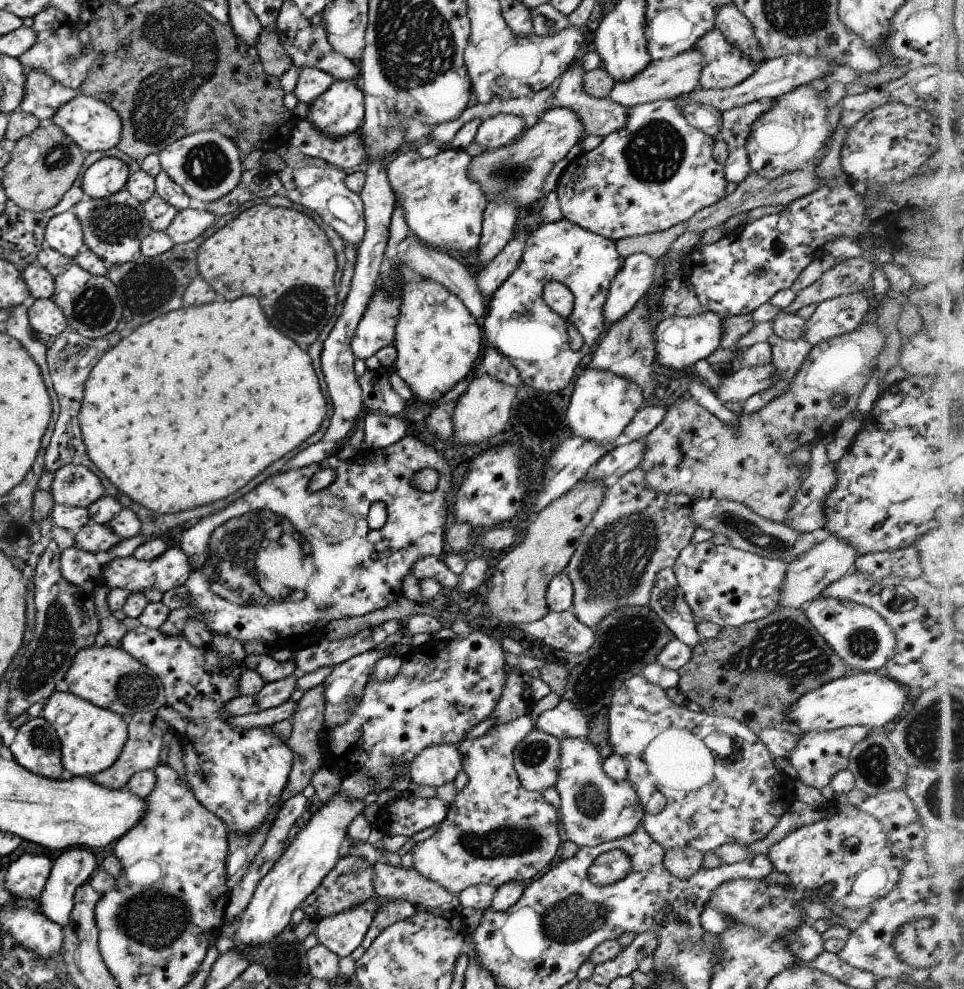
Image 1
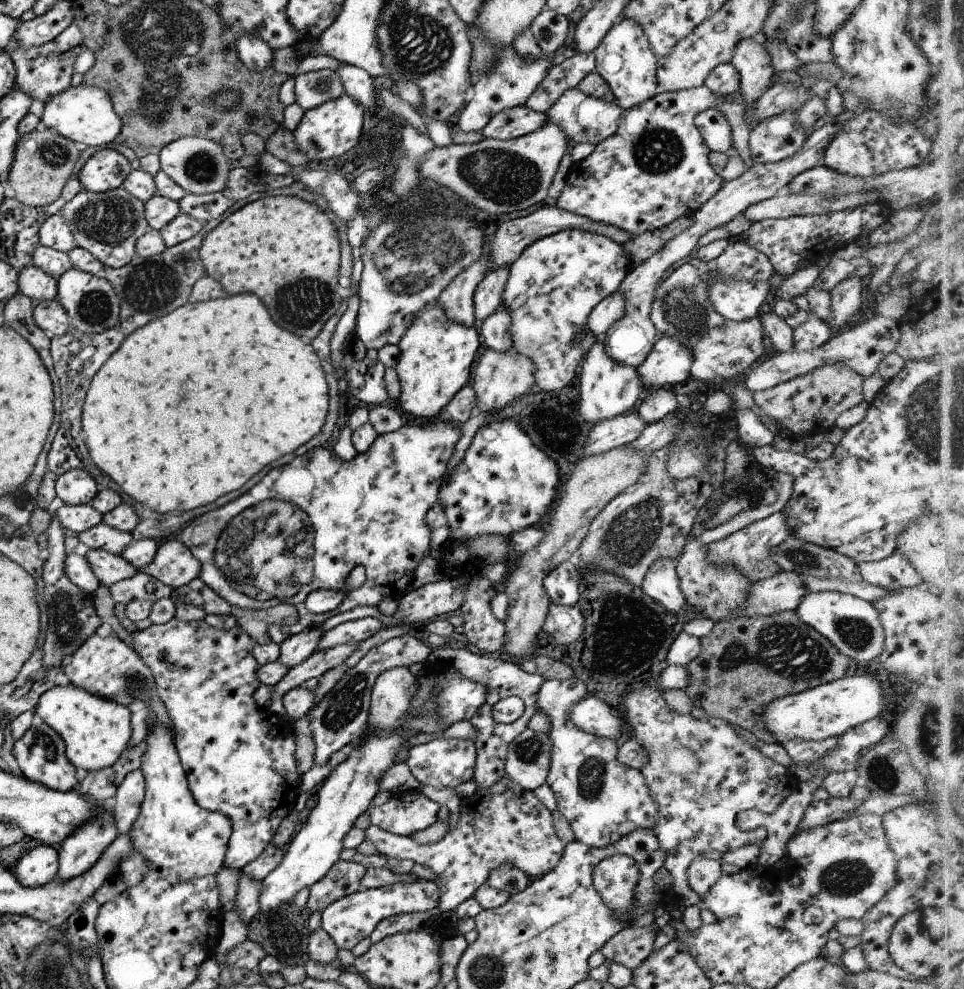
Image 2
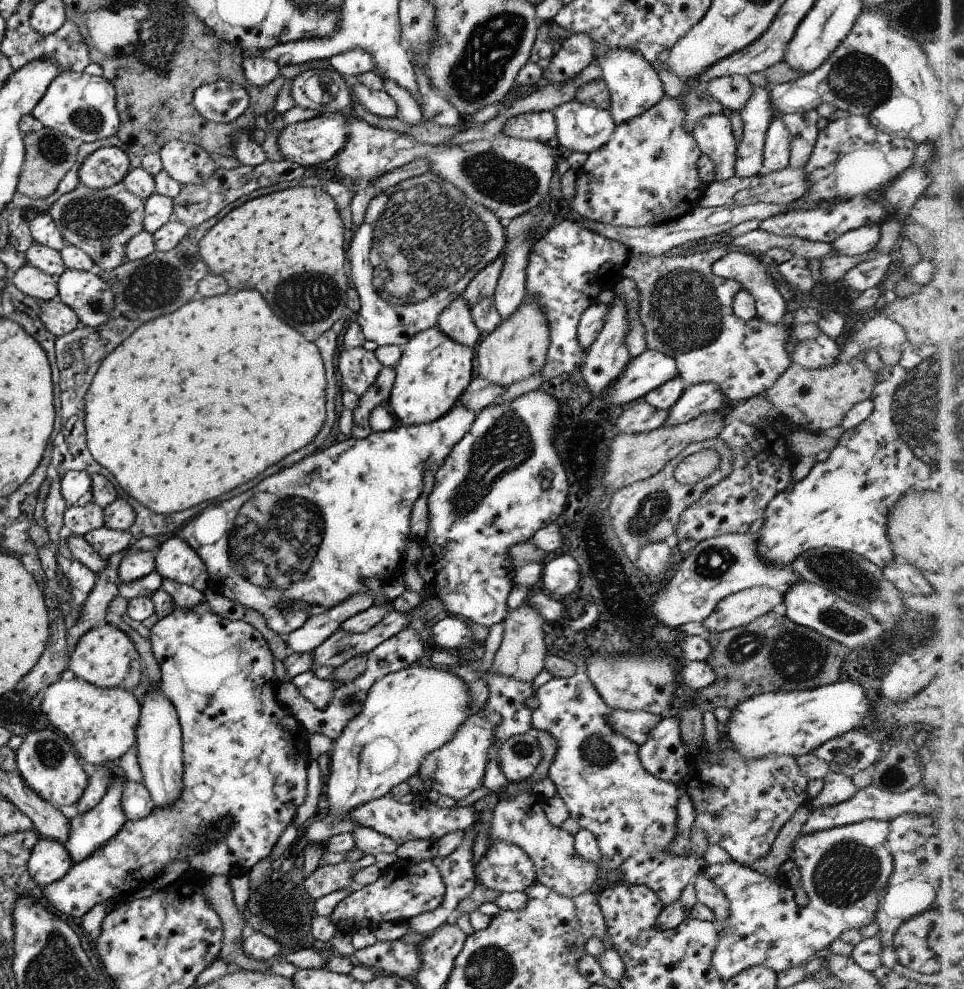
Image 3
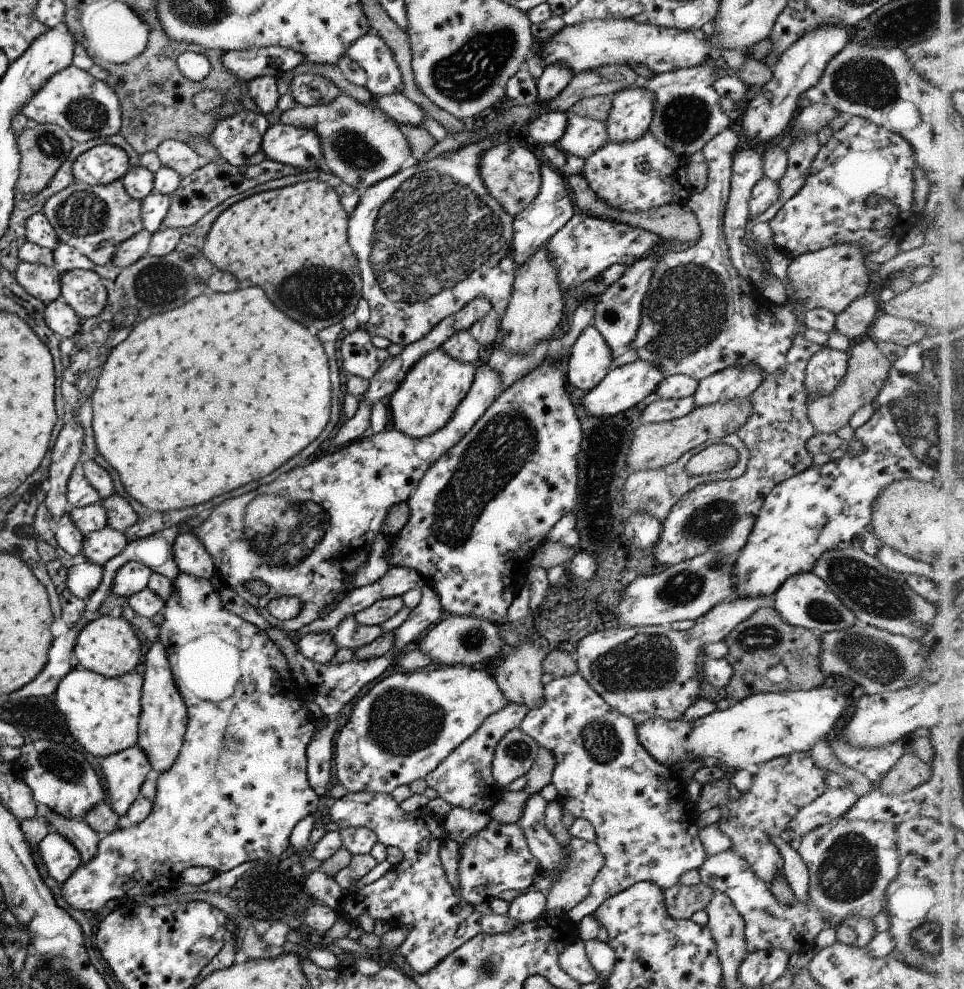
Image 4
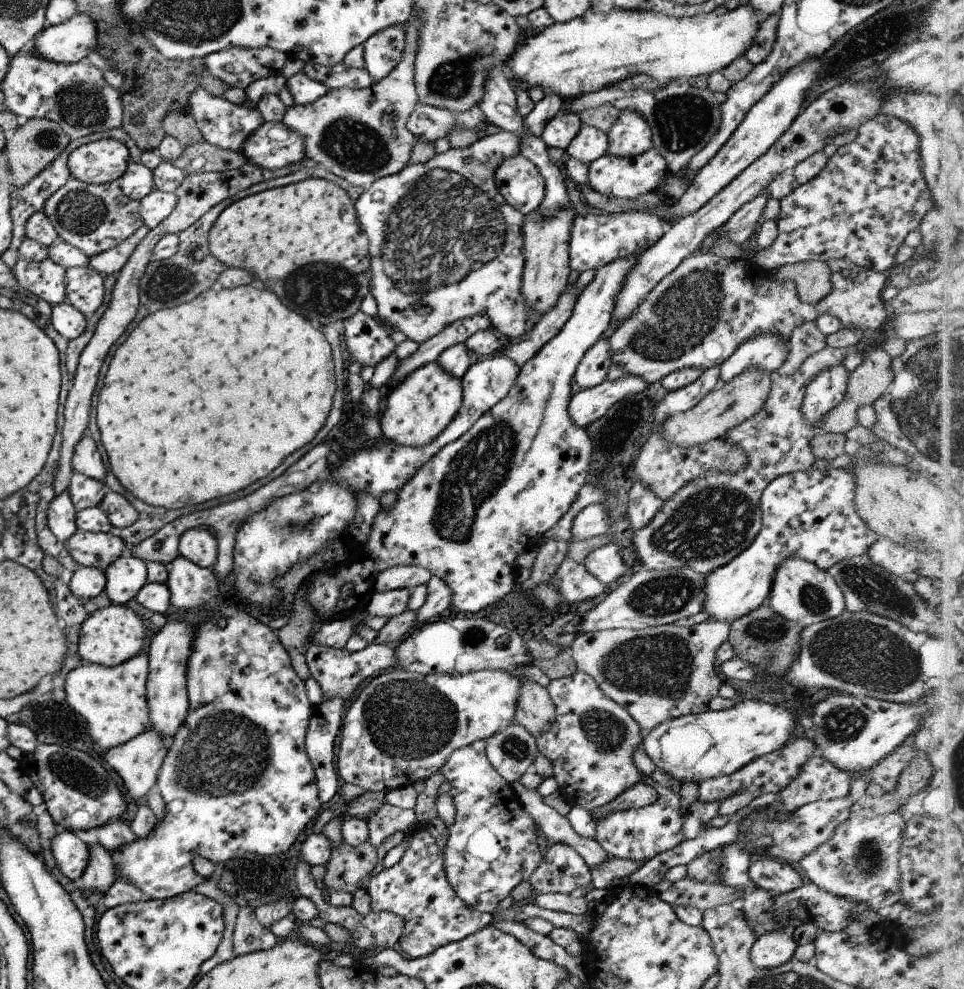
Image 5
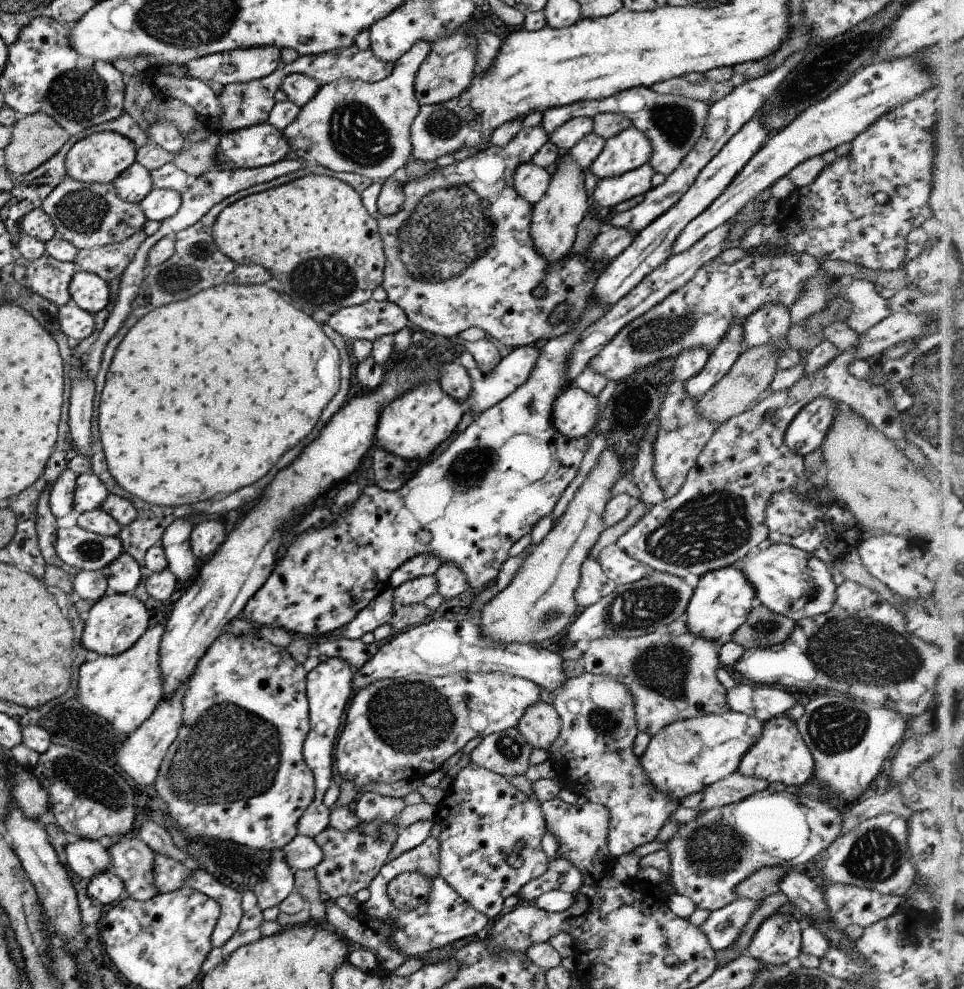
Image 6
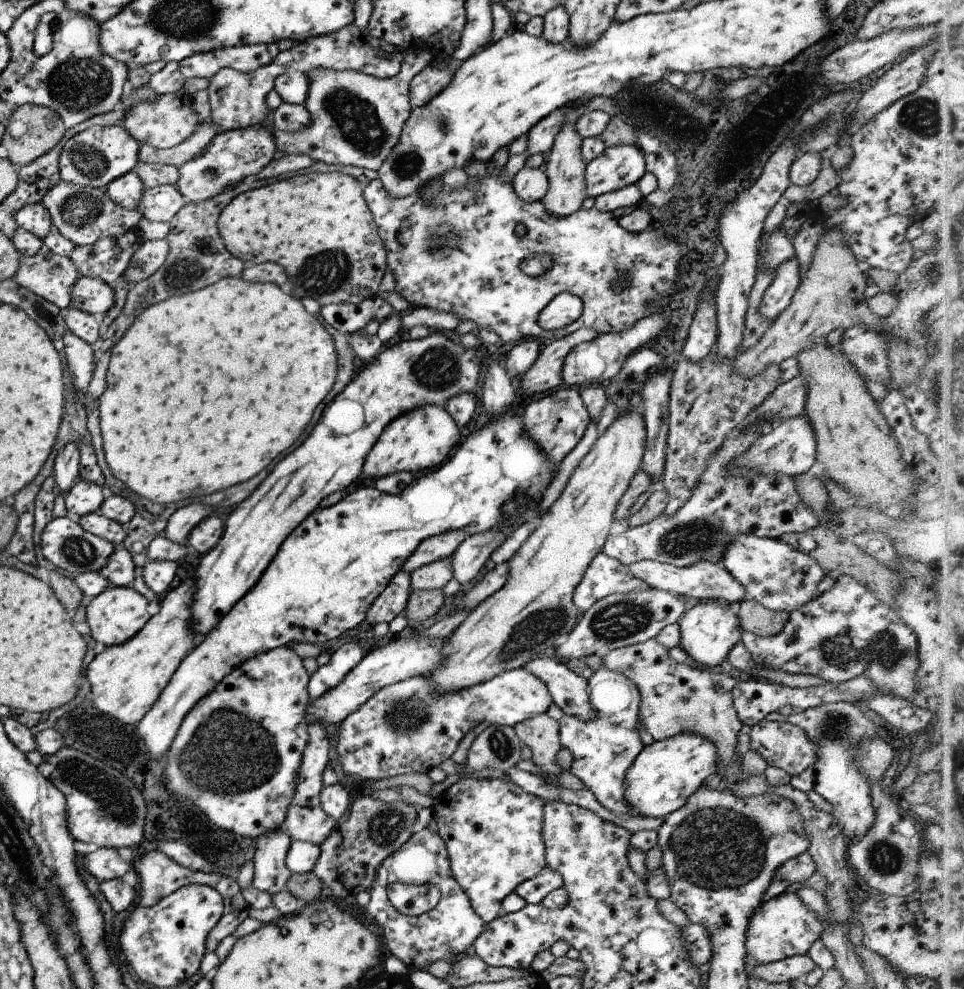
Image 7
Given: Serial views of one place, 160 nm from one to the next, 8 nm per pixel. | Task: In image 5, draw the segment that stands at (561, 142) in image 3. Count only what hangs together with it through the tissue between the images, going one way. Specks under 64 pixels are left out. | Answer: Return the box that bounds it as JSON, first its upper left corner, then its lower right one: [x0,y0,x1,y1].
[564,124,608,163]

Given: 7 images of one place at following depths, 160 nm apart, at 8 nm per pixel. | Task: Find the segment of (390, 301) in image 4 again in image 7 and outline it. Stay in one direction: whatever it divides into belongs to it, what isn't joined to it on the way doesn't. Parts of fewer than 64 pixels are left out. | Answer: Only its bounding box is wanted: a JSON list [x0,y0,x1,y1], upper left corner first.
[362,167,686,342]

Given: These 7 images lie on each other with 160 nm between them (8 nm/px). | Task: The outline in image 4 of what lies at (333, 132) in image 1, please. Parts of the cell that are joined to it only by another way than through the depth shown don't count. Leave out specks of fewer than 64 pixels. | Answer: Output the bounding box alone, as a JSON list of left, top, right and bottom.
[259,122,322,171]

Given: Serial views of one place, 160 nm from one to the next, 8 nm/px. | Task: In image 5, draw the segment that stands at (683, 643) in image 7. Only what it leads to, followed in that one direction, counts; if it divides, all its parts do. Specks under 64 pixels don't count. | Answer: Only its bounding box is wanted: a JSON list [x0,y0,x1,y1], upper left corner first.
[701,469,879,623]

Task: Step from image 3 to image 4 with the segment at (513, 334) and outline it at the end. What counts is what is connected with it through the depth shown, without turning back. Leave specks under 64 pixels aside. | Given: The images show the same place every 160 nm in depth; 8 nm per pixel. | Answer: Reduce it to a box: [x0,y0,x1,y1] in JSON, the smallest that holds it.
[497,244,563,352]

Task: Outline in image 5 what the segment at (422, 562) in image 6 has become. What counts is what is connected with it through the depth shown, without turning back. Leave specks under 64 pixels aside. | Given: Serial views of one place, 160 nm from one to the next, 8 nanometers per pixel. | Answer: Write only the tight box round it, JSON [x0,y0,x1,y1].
[373,565,432,592]

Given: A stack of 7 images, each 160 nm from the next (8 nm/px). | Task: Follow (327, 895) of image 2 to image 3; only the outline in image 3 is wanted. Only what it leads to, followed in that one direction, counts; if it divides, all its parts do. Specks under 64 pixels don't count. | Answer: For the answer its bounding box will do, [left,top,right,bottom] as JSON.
[302,854,374,901]

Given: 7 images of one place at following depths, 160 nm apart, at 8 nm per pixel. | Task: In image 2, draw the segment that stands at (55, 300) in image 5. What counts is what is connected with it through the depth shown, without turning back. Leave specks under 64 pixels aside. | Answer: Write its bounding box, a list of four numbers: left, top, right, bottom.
[17,264,56,302]

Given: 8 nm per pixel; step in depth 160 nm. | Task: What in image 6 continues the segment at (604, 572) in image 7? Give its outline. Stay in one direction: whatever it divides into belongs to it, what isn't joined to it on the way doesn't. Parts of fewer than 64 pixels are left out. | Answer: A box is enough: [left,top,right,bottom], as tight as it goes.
[574,557,616,608]

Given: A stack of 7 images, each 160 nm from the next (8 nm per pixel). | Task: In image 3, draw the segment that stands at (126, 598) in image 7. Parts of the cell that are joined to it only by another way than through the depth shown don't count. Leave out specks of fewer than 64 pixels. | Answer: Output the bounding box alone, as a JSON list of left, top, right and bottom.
[67,623,141,691]

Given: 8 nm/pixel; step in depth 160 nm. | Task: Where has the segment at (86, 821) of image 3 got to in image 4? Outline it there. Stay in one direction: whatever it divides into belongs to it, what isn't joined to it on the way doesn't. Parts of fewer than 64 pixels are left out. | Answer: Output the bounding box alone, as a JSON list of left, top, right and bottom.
[100,744,152,817]

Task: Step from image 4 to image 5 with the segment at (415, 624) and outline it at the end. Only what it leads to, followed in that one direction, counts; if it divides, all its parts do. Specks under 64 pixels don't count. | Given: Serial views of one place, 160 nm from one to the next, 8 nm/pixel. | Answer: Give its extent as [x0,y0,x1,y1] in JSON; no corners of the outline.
[416,576,452,625]

